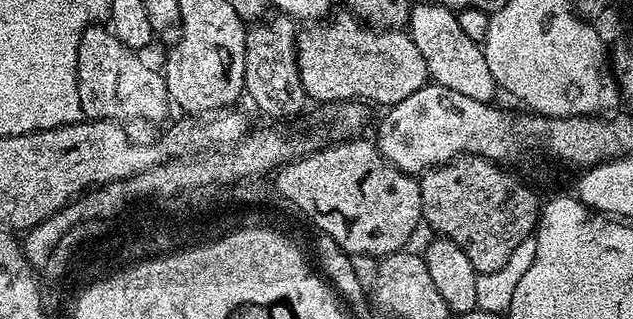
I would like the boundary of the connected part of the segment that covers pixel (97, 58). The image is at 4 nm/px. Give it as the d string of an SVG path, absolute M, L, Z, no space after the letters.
M92 24L80 36L78 49L78 91L82 113L87 119L131 124L143 118L158 122L166 114L166 80L142 59L141 53L129 50L102 24Z

